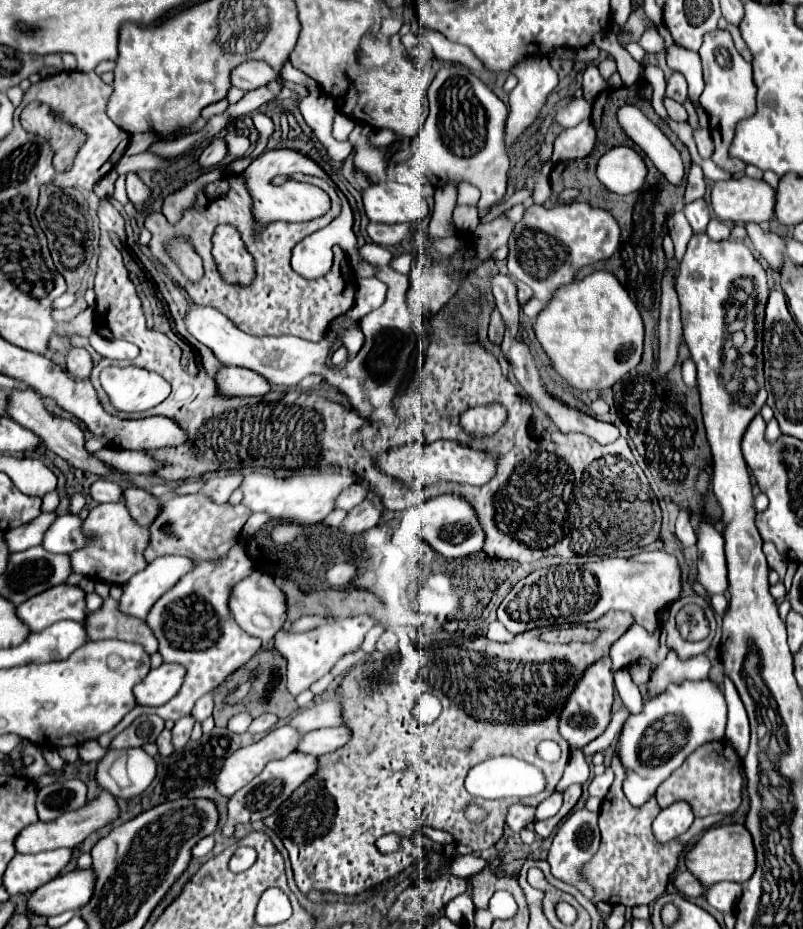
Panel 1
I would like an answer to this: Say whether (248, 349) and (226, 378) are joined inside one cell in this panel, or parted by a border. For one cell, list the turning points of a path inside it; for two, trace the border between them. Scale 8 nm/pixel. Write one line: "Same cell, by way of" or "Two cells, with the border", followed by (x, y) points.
Two cells, with the border (223, 365), (241, 366), (255, 370), (264, 378), (267, 378), (268, 382), (271, 382), (273, 387), (276, 388)

